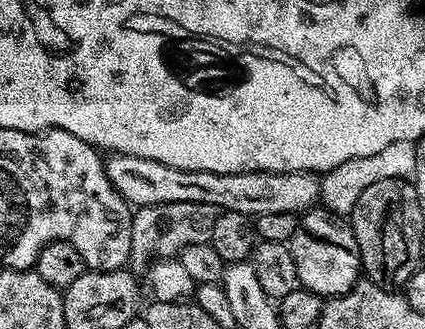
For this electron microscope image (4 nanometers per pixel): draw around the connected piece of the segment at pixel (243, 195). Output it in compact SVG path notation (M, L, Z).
M111 153L105 159L108 180L131 207L151 206L165 202L212 204L219 212L240 212L252 220L272 213L301 215L319 201L319 175L311 172L200 172L181 170L140 156Z

